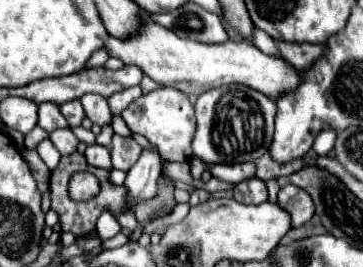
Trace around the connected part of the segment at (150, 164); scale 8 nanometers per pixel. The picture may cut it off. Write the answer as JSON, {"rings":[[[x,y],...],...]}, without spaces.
{"rings":[[[157,147],[143,149],[139,161],[129,169],[125,185],[133,201],[149,199],[157,191],[157,179],[161,173],[161,157]]]}

